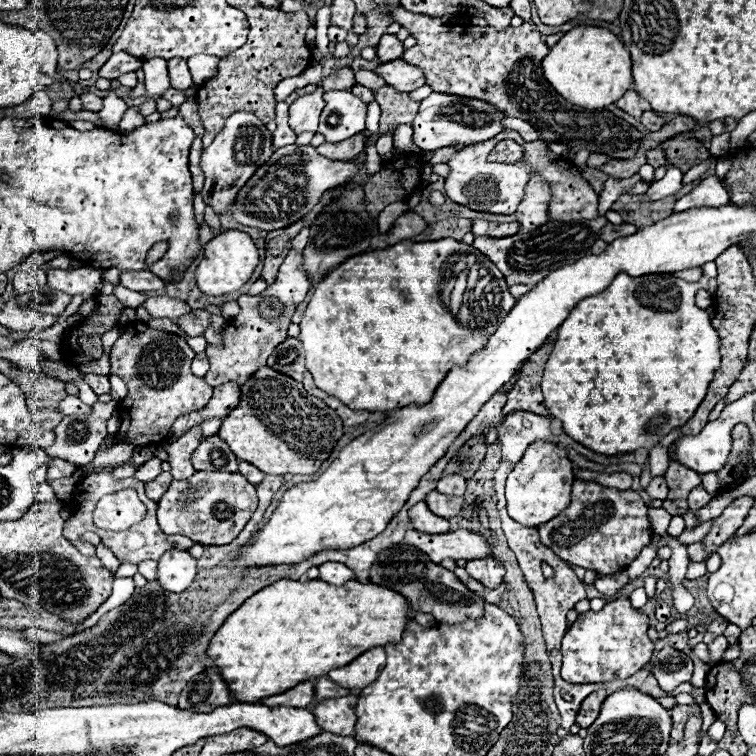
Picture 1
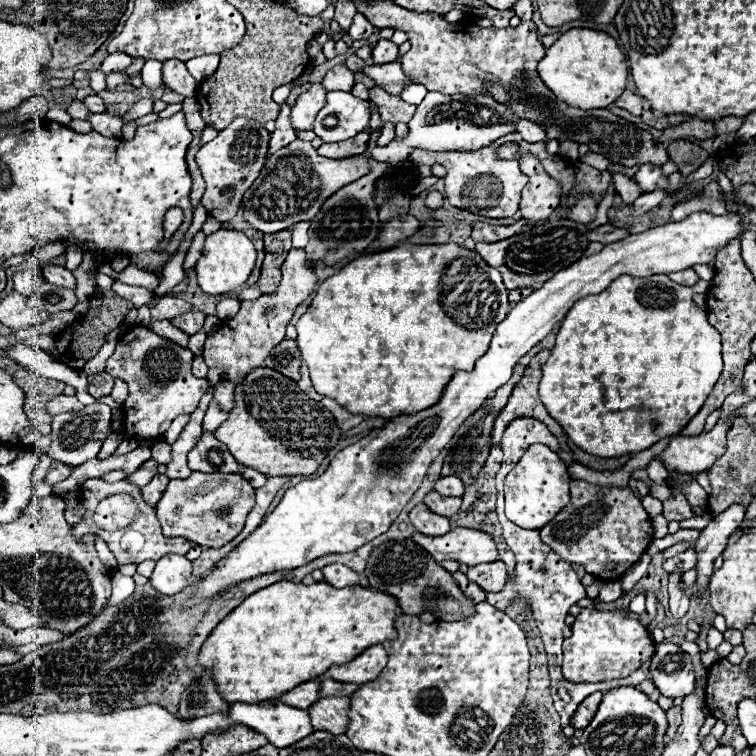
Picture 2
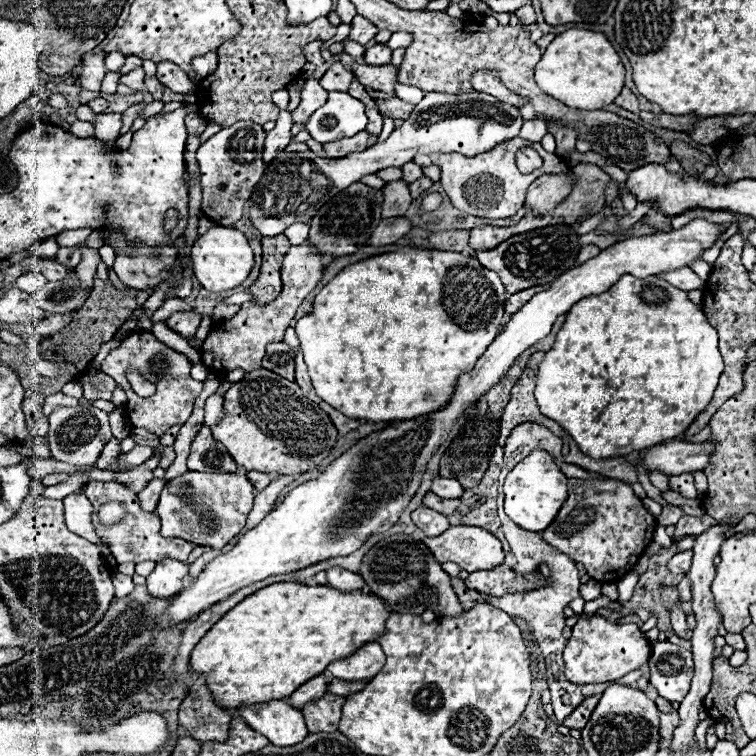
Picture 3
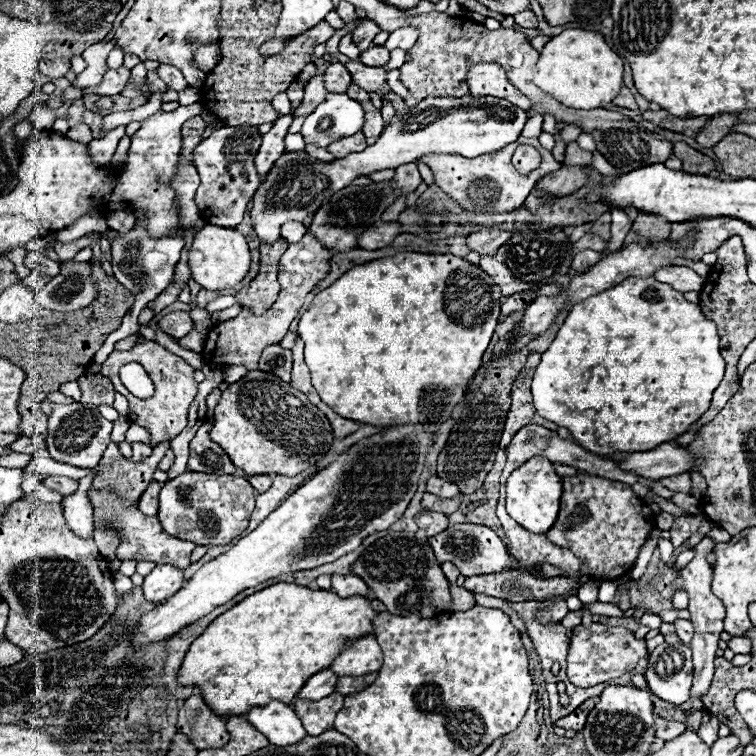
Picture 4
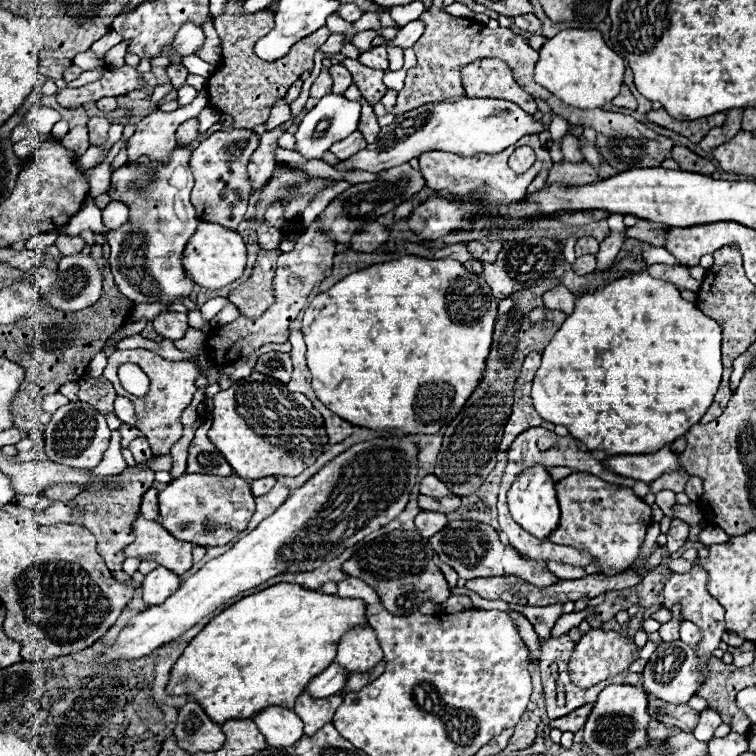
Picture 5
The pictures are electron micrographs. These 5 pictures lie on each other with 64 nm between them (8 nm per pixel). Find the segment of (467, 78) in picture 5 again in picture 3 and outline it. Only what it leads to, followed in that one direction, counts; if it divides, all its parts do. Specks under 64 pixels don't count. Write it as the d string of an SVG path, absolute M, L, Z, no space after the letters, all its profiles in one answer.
M476 70L474 74L472 74L472 86L474 86L474 90L476 92L486 92L486 94L490 94L490 96L496 96L498 100L506 100L508 104L516 104L516 106L522 106L524 104L524 100L522 100L522 96L518 96L516 92L512 92L512 90L508 90L502 82L500 82L500 78L498 78L498 72L496 70Z

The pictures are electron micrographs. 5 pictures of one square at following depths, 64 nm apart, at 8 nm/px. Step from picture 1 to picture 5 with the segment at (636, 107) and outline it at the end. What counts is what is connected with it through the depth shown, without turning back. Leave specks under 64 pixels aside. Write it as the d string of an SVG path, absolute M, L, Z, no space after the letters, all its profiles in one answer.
M622 84L620 94L612 100L612 104L614 104L614 106L620 106L620 108L630 108L630 110L636 110L636 100L634 100L634 96L632 96L632 92L628 90L628 86L626 86L626 84Z

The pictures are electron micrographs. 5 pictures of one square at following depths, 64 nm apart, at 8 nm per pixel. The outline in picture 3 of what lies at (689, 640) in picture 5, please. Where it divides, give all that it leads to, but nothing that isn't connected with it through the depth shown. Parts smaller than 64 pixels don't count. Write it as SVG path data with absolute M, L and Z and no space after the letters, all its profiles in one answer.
M676 602L674 608L670 610L670 620L672 620L672 630L674 630L676 636L680 636L680 638L684 638L684 640L690 640L690 638L692 638L692 630L688 628L686 616L684 616L684 612L680 610L680 602Z

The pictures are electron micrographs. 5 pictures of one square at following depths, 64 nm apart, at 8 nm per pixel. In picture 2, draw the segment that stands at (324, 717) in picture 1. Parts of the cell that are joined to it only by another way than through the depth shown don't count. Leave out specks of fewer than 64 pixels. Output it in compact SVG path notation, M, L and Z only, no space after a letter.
M320 698L310 708L306 708L310 716L310 724L314 730L326 730L330 734L344 734L348 724L348 704L350 698Z

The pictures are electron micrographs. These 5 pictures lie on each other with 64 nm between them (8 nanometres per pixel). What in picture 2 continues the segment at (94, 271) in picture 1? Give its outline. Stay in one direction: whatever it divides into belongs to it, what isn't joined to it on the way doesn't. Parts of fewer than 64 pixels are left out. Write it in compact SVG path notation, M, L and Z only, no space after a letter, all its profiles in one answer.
M44 264L42 272L50 284L56 284L60 288L76 288L76 278L72 272L64 266L54 266L54 264Z

